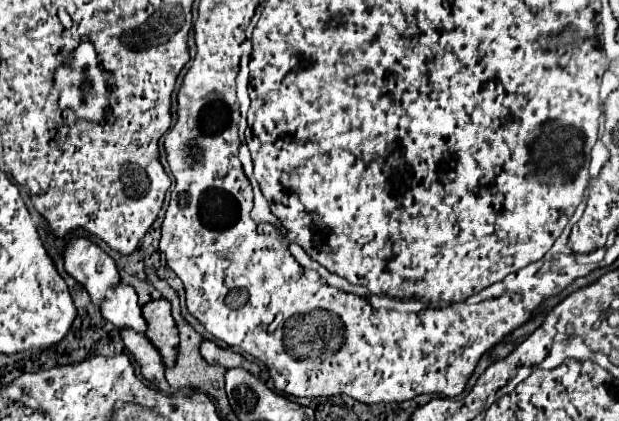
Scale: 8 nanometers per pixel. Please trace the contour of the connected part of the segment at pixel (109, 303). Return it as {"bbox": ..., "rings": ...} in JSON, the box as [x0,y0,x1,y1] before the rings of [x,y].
{"bbox":[101,285,147,333],"rings":[[[119,285],[107,291],[107,297],[101,301],[101,315],[113,323],[115,327],[129,327],[137,333],[147,329],[147,323],[141,315],[141,307],[137,303],[137,293],[131,285]]]}

